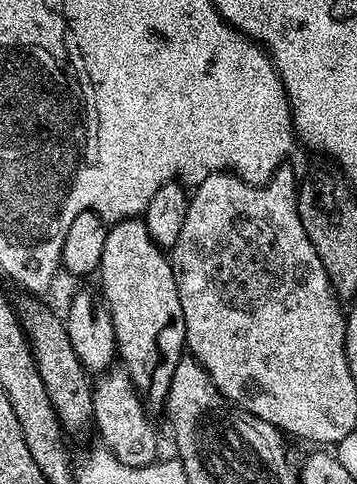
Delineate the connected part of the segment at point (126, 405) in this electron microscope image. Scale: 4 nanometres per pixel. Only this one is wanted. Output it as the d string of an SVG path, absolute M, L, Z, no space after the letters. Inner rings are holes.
M115 365L93 384L94 417L93 426L98 426L98 435L103 439L105 450L111 451L120 465L143 467L155 462L158 455L158 435L154 423L146 416L147 404L134 386L126 368Z

